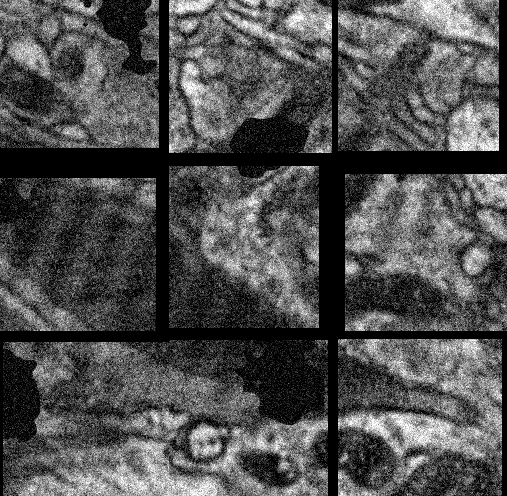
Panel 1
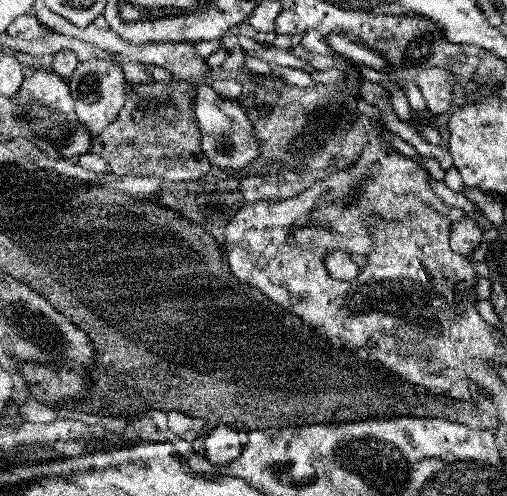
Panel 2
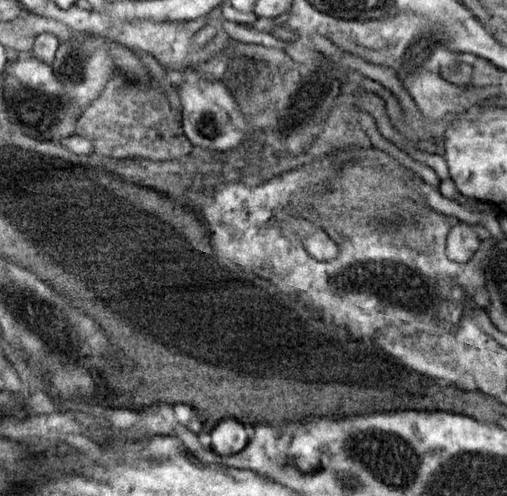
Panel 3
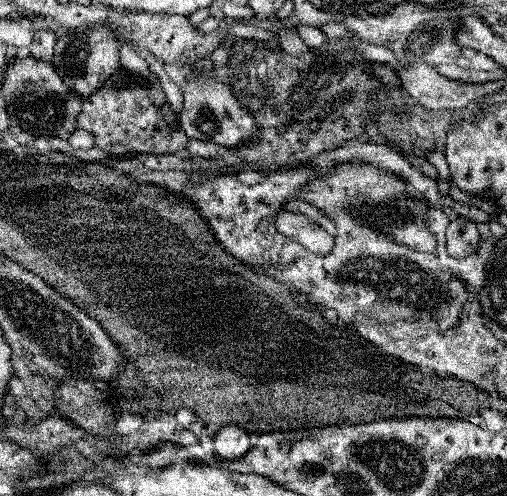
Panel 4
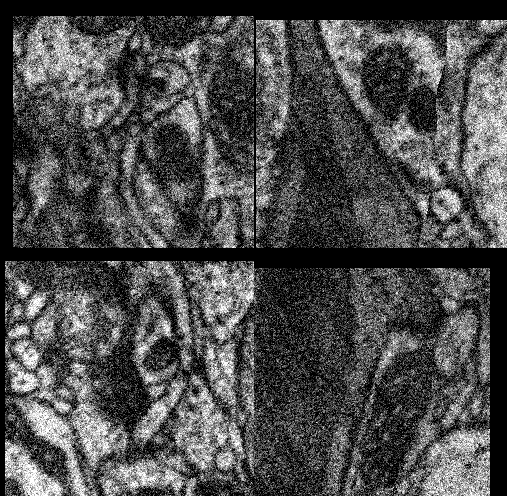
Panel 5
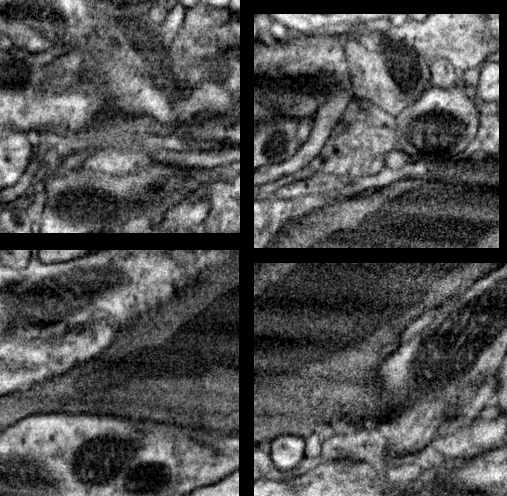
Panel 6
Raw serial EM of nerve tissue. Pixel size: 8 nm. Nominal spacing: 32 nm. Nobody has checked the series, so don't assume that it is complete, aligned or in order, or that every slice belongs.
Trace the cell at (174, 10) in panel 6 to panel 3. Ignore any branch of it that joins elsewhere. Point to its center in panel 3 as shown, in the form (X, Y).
(323, 45)

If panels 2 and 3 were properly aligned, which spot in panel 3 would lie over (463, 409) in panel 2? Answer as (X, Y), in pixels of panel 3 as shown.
(469, 401)

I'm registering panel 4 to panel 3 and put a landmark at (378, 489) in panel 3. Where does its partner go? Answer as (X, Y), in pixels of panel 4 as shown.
(380, 493)

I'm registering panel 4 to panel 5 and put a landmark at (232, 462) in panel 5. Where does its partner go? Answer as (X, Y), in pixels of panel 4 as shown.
(81, 143)

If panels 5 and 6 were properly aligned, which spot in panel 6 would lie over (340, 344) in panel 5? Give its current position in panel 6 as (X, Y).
(351, 337)

